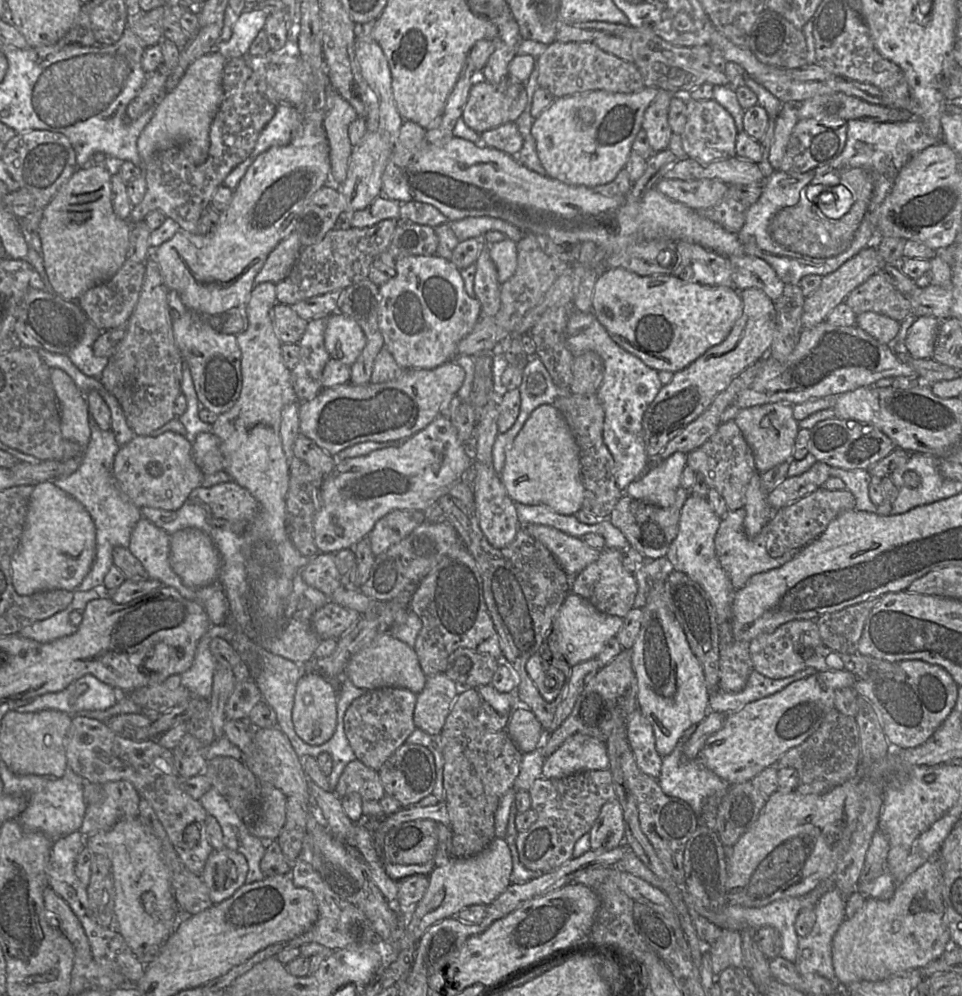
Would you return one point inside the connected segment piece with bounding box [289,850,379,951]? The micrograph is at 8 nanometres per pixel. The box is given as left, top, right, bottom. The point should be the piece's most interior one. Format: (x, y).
(340, 924)

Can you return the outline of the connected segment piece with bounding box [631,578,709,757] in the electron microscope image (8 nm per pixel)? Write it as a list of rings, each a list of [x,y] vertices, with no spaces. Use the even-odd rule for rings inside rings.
[[[664,578],[655,581],[642,607],[642,621],[638,636],[632,646],[632,667],[637,679],[637,703],[642,714],[650,721],[655,747],[661,757],[670,754],[684,732],[693,724],[698,725],[707,714],[709,690],[700,661],[691,651],[682,626],[668,609],[664,600]]]

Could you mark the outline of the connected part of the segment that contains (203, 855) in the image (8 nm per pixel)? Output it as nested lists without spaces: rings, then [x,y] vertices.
[[[81,715],[72,716],[71,725],[65,739],[68,767],[81,776],[85,782],[104,784],[109,781],[129,781],[154,809],[173,847],[186,868],[200,876],[205,863],[213,851],[206,832],[207,811],[200,801],[185,793],[179,786],[179,773],[174,765],[172,750],[161,746],[156,739],[134,740],[123,737],[103,721]]]

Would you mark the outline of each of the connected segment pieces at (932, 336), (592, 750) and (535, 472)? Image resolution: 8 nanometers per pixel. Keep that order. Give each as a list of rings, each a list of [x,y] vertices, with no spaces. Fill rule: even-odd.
[[[932,316],[918,317],[904,342],[908,354],[916,359],[931,359],[940,324],[940,320]]]
[[[576,733],[568,737],[550,756],[542,767],[545,778],[560,779],[587,770],[604,770],[609,767],[605,742]]]
[[[542,404],[529,415],[506,452],[500,477],[515,502],[543,504],[563,515],[575,515],[582,508],[579,447],[564,416],[553,404]]]

